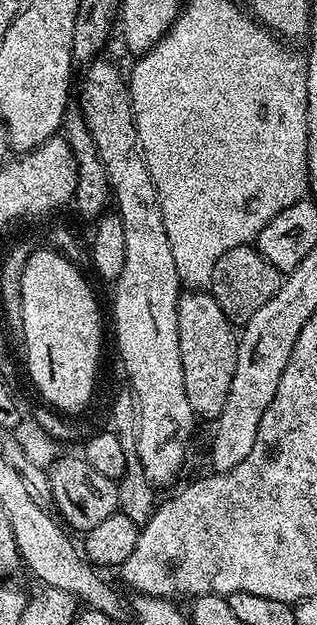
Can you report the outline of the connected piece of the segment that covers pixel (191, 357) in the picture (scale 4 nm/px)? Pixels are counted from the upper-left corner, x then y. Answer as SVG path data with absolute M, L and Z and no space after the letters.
M204 290L181 293L178 300L178 352L182 352L182 381L186 383L186 400L190 400L192 413L200 420L219 418L226 396L230 396L230 380L234 380L234 368L238 364L238 334L211 293Z

